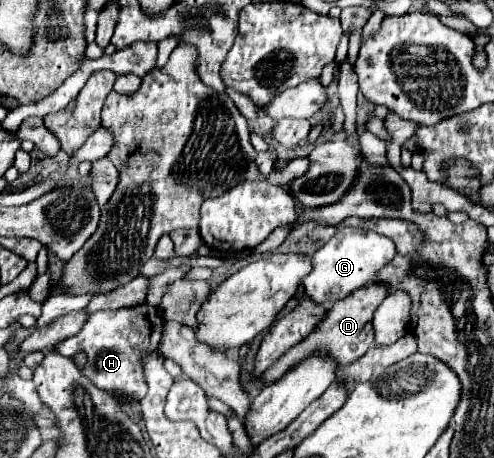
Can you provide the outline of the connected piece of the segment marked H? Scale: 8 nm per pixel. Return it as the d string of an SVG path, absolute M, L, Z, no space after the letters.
M144 303L144 305L124 307L116 311L96 311L88 317L80 333L60 343L56 351L66 357L72 357L76 351L84 351L88 355L88 361L82 373L98 389L114 393L116 397L122 397L122 399L140 401L148 391L142 357L144 357L144 351L158 349L162 333L164 333L164 319L160 311L152 305Z

